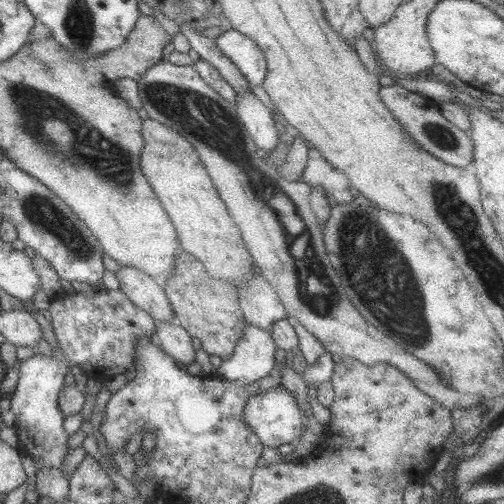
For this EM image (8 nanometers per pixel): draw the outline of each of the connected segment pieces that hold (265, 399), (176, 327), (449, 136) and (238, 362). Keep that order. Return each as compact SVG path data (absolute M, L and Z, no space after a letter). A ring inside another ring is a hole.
M278 384L265 393L248 397L244 405L246 424L255 432L265 447L278 447L281 444L295 444L304 431L303 414L293 394Z
M156 321L155 333L151 336L169 357L187 365L196 360L194 342L188 331L177 321Z
M397 84L381 87L379 95L386 108L410 135L410 139L418 143L424 151L445 164L465 169L471 168L474 160L474 142L468 133L444 118L439 108L439 101L424 98Z
M248 323L244 334L238 339L234 354L216 372L223 379L238 385L249 385L269 376L276 366L276 346L271 331Z

